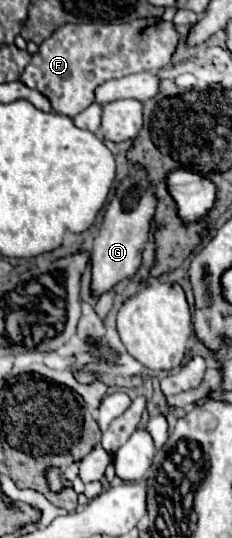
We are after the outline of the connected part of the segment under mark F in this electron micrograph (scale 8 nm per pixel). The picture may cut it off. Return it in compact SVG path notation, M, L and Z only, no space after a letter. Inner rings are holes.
M135 19L121 25L83 23L59 27L47 41L41 43L39 53L31 57L31 63L21 73L19 81L27 87L43 93L53 111L75 117L93 103L93 91L107 79L125 77L141 71L157 71L171 61L173 47L179 43L179 35L173 23L161 19Z

